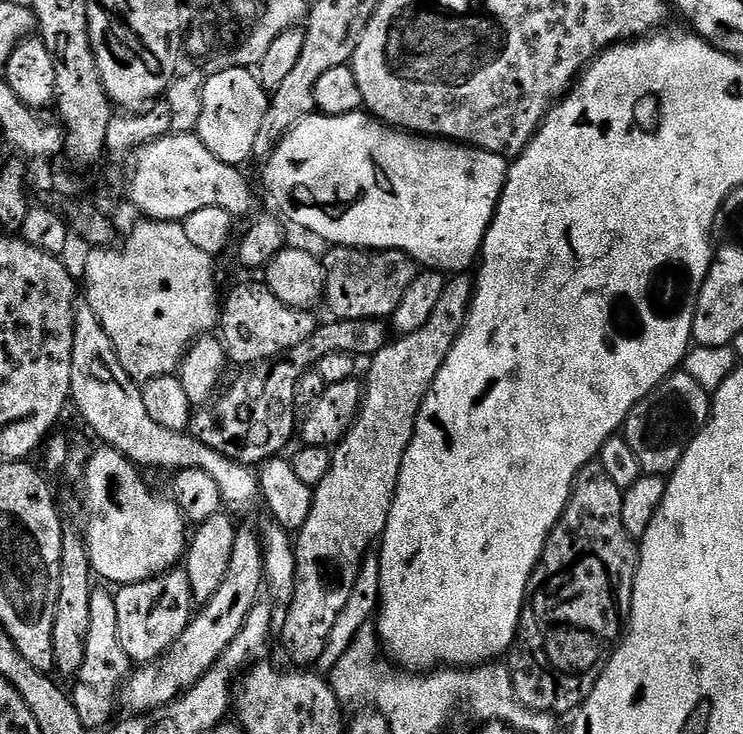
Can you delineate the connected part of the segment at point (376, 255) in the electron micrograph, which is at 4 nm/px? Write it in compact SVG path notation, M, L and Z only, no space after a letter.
M332 246L327 249L328 253L323 253L324 261L324 299L323 303L328 304L328 308L332 311L331 315L338 320L384 320L391 317L394 310L398 310L398 302L402 302L402 297L405 296L406 290L410 287L410 282L414 282L418 271L416 261L411 260L405 252L394 252L391 250L365 250L362 248L341 248Z

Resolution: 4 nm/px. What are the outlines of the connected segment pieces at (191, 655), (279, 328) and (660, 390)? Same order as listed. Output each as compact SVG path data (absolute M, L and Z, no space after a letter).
M248 528L241 532L239 529L232 541L232 557L222 578L222 586L214 590L214 598L207 600L193 615L183 634L164 651L154 666L140 666L133 671L122 689L123 707L128 707L132 714L147 714L189 692L215 666L218 658L222 658L226 646L238 638L238 630L246 626L246 614L254 610L261 599L260 591L263 593L265 588L264 546L261 537L257 533L255 536Z
M263 283L240 284L228 297L223 297L222 311L218 316L218 335L234 365L251 366L274 358L298 342L306 342L318 326L317 313L303 308L286 306Z
M685 370L667 376L646 398L630 410L622 435L630 442L630 450L638 454L641 473L669 477L684 456L693 438L703 430L710 415L710 392Z

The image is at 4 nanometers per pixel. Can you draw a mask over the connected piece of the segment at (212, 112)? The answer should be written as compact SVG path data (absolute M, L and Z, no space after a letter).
M221 67L213 76L209 75L202 90L202 114L198 118L195 135L218 158L227 164L244 166L247 160L253 159L254 138L258 138L258 130L262 130L262 118L266 118L266 110L270 99L269 93L260 85L259 79L247 68L226 69Z

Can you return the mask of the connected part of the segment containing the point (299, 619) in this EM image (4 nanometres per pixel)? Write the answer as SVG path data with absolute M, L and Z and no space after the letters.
M456 274L445 283L442 290L442 299L434 306L434 311L430 313L430 318L426 322L426 326L422 326L422 330L414 330L414 334L406 334L399 338L393 339L382 350L378 350L372 357L368 368L368 377L362 380L362 395L360 397L360 409L356 415L356 421L348 428L348 433L341 438L339 444L331 449L332 465L329 472L322 478L319 485L314 488L312 494L312 505L310 506L310 514L306 514L306 526L302 526L299 532L294 536L294 547L296 549L296 585L294 586L294 594L292 599L287 601L286 608L288 613L284 616L284 648L288 651L288 656L293 665L296 666L316 666L320 659L324 656L324 651L328 648L328 643L332 640L332 635L336 632L336 623L340 620L340 615L348 608L348 603L352 600L352 591L356 588L356 579L360 576L360 563L364 560L364 555L368 552L368 547L375 545L383 536L386 530L386 518L390 518L390 506L392 499L396 493L398 486L398 474L402 466L402 458L406 454L406 450L412 441L414 434L414 426L416 425L416 416L420 413L422 402L426 398L426 394L430 390L430 386L434 382L434 378L438 378L438 370L442 370L442 362L446 362L446 354L450 354L450 350L454 346L454 342L460 336L460 332L464 329L464 323L468 317L468 311L472 308L472 294L474 291L474 280L468 274Z

